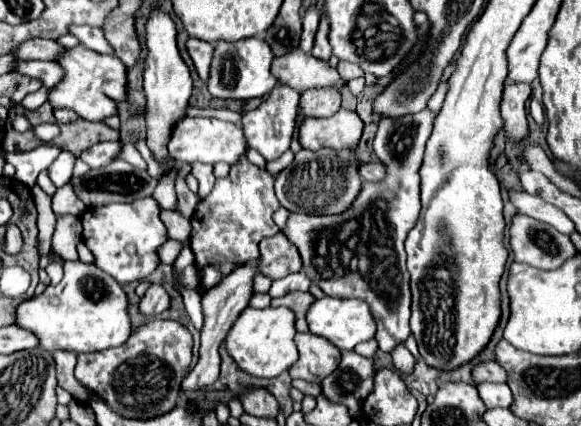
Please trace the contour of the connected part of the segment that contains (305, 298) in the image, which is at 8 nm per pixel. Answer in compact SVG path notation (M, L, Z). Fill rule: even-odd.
M290 292L282 298L272 298L270 306L286 306L294 312L296 316L296 330L298 332L308 332L308 324L306 324L306 310L308 306L314 302L314 296L310 292Z

